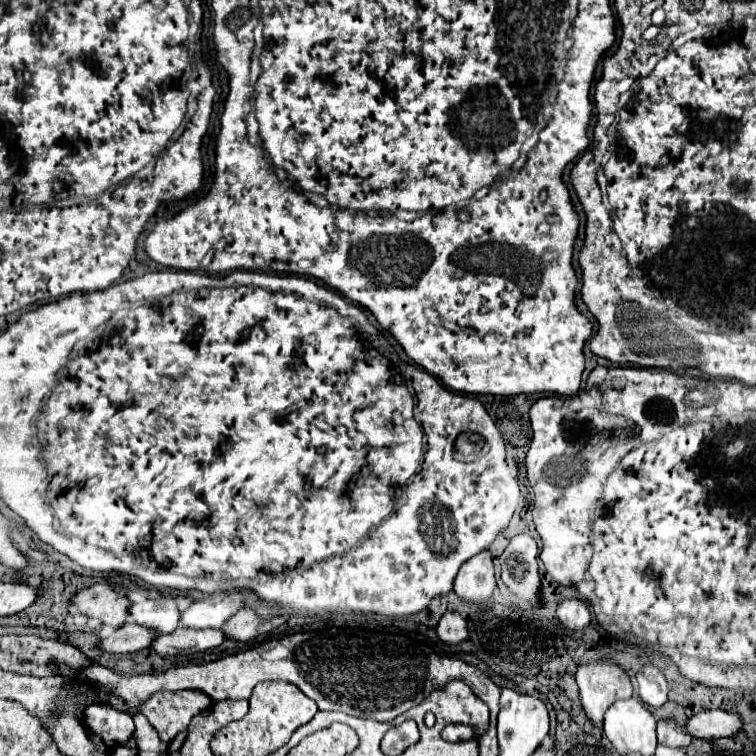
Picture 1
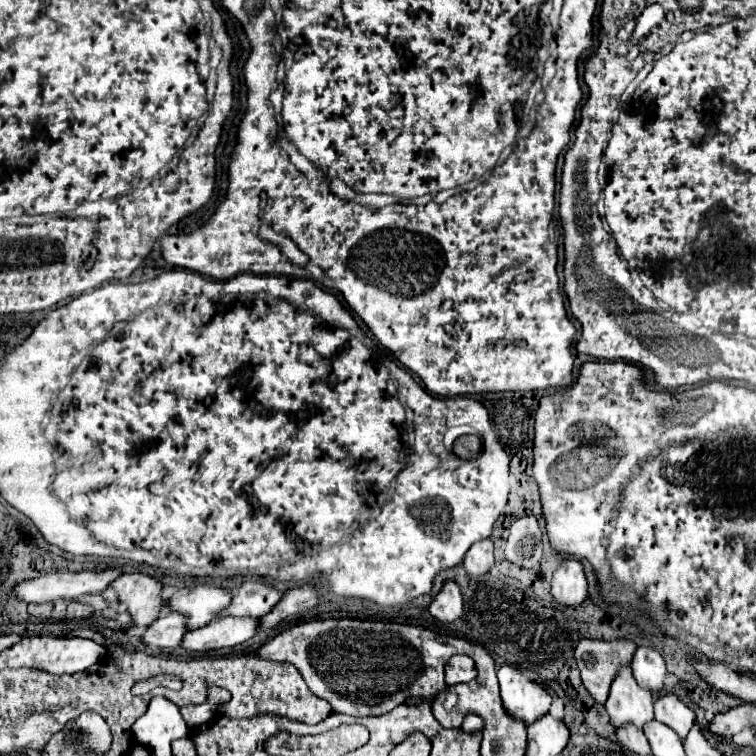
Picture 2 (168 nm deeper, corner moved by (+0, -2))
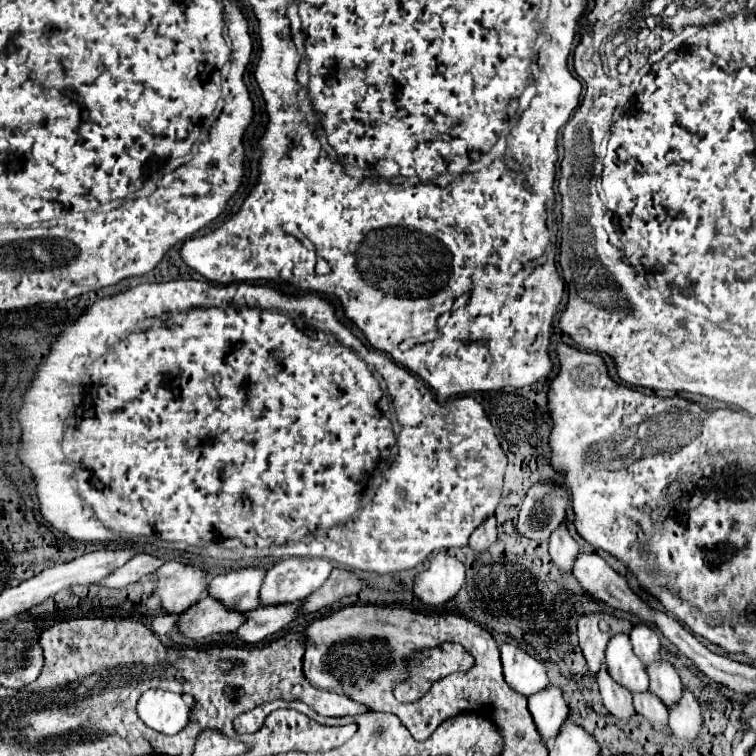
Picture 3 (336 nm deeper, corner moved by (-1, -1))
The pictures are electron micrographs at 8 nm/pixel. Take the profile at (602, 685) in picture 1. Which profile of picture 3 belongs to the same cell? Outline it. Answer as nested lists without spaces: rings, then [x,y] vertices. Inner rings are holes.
[[[606,613],[596,615],[584,615],[578,619],[578,639],[580,639],[580,651],[590,667],[590,673],[596,677],[596,673],[604,665],[604,649],[608,641],[616,633],[630,635],[632,623],[628,619],[616,619]]]

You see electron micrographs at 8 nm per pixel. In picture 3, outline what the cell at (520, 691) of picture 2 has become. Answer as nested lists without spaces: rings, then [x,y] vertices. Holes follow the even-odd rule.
[[[502,645],[502,669],[504,669],[504,681],[510,689],[516,689],[516,693],[522,693],[524,697],[530,697],[532,693],[538,693],[540,689],[546,689],[546,667],[524,653],[520,647],[514,645]]]

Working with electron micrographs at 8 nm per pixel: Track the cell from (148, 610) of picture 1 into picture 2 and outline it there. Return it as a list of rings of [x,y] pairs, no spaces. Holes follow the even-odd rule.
[[[187,586],[167,600],[169,610],[189,616],[189,628],[201,628],[219,618],[219,614],[231,604],[233,592],[229,588],[213,586]]]

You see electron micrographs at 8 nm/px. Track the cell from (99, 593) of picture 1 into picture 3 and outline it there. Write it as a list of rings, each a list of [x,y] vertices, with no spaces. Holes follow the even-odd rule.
[[[176,561],[164,563],[154,573],[154,591],[160,597],[162,611],[174,615],[196,603],[206,593],[204,577],[206,573],[198,567],[186,567]]]

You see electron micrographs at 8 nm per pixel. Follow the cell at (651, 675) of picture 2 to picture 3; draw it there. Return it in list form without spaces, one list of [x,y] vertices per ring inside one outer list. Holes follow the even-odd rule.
[[[636,625],[632,629],[630,641],[632,641],[634,653],[640,655],[644,667],[648,667],[648,665],[652,665],[652,661],[660,659],[660,637],[658,637],[656,629],[652,629],[648,625]]]

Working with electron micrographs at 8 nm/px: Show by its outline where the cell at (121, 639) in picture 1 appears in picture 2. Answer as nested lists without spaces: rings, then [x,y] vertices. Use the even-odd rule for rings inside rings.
[[[169,612],[147,628],[147,632],[143,634],[143,642],[153,648],[177,648],[181,646],[187,632],[187,616],[179,612]]]

